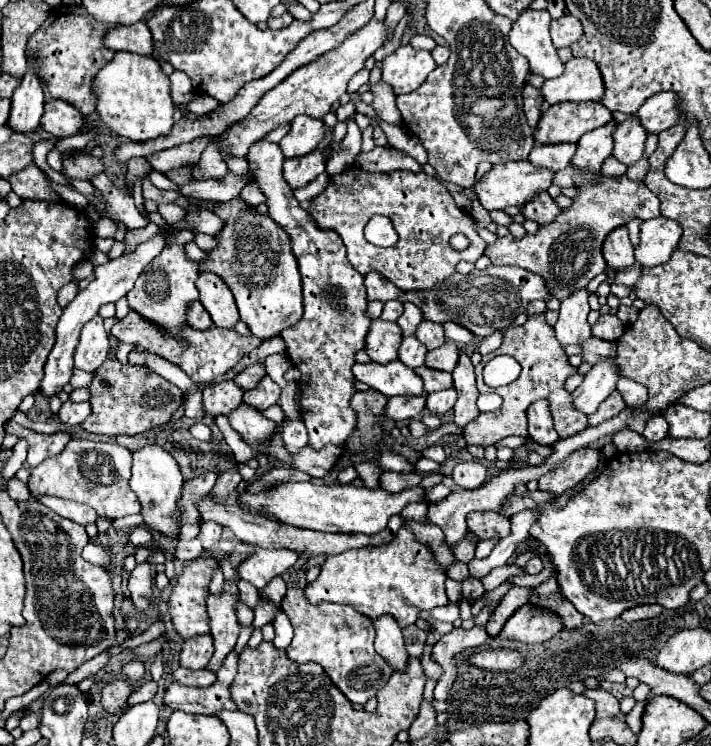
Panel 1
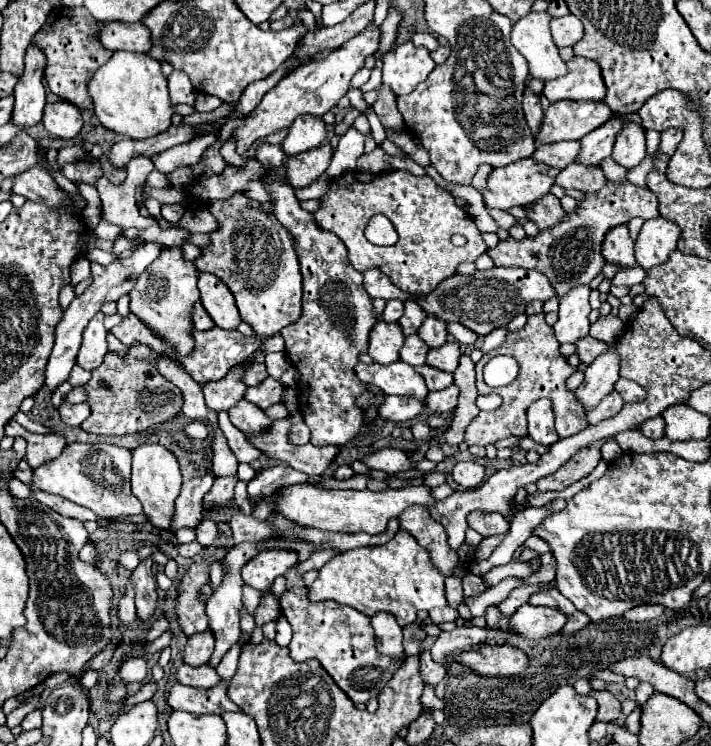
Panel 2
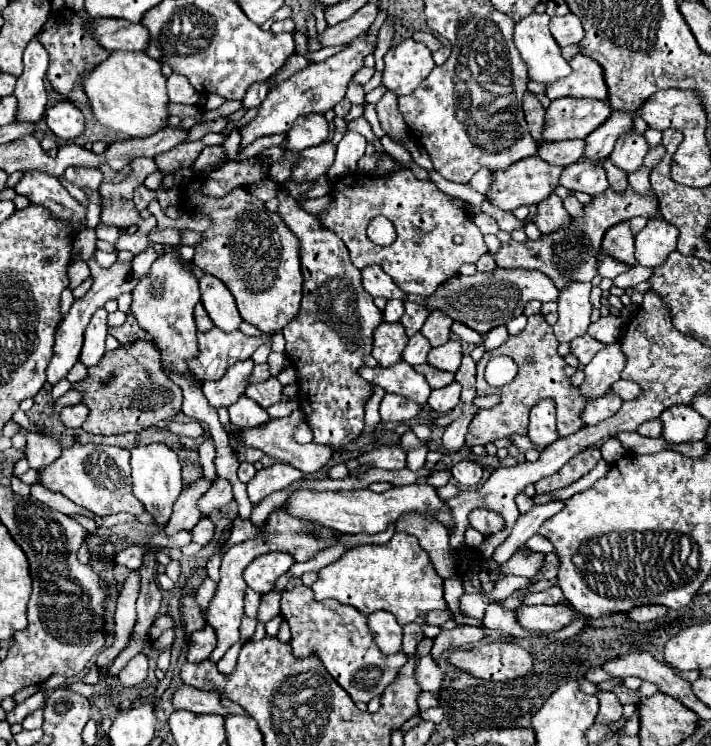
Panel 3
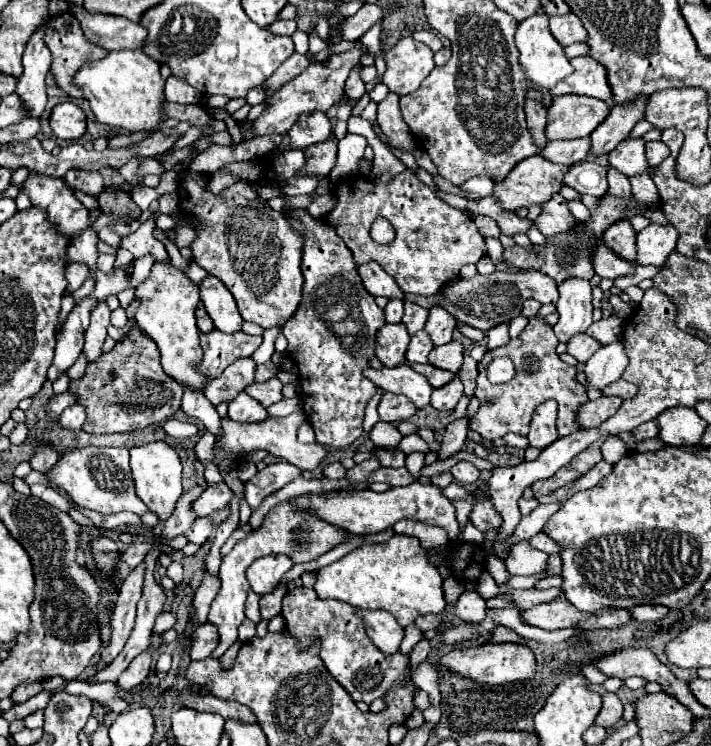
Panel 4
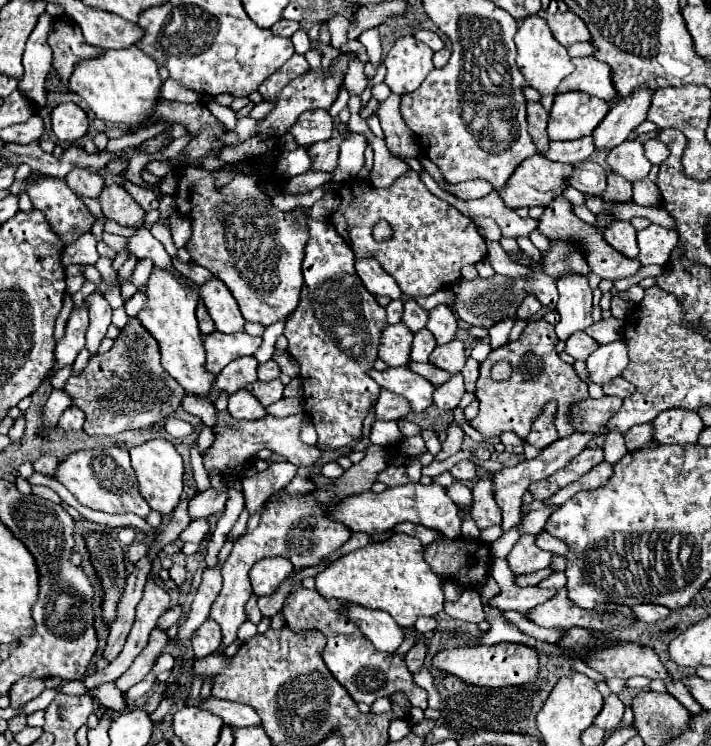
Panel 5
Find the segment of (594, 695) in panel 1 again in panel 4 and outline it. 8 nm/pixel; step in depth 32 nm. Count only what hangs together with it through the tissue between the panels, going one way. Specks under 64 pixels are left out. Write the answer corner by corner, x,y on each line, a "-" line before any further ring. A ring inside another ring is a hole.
612,692
604,694
602,696
602,710
596,716
596,724
606,728
606,730
612,730
618,724
620,718
622,718
622,702
620,702
620,698
616,694
612,694

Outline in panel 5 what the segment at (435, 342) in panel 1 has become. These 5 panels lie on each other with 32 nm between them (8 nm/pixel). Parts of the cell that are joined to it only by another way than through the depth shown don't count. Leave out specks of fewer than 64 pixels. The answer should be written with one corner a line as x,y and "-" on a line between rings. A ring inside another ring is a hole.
442,304
442,306
436,306
430,310
430,320
428,320
426,328
434,334
438,344
448,344
456,336
458,320
456,320
454,312

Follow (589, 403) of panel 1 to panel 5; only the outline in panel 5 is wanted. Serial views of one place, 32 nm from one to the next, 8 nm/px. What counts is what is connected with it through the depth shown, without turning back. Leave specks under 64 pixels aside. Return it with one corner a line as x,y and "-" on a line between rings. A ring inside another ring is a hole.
616,340
594,350
586,360
588,372
594,384
604,384
614,376
620,376
628,366
628,346
624,340

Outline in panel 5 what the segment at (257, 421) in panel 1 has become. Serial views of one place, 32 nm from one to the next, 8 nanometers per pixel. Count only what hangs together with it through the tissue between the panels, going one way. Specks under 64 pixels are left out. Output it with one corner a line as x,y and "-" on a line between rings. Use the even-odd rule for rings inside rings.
240,388
234,392
228,400
228,412
238,420
256,420
266,414
264,406
258,402
254,394
250,394
246,388

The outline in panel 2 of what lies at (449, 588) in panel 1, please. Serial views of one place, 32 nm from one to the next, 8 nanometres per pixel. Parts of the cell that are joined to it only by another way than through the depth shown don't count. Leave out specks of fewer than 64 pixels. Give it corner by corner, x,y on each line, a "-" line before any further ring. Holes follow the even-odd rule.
449,576
445,579
445,596
448,604
458,609
464,598
461,578

